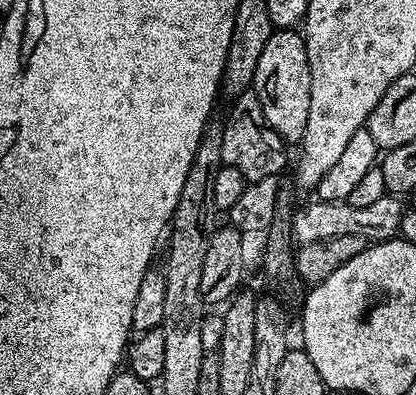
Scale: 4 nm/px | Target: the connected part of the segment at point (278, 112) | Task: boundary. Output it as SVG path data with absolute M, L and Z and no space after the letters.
M275 29L269 35L269 43L261 50L261 59L257 59L257 71L253 82L255 98L265 111L265 119L273 131L285 143L302 142L305 123L309 119L309 55L303 41L302 32L295 29Z

